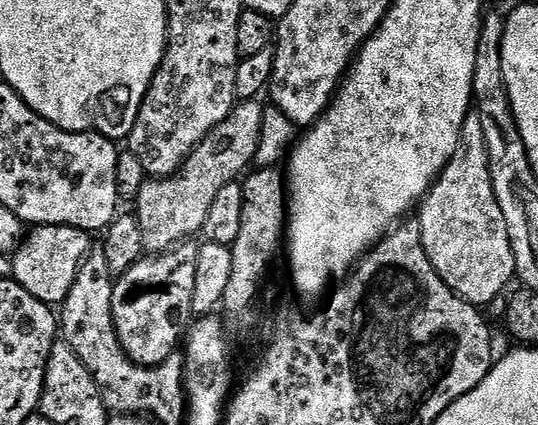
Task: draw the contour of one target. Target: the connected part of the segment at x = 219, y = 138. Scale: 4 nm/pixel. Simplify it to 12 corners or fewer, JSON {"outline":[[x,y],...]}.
{"outline":[[260,100],[237,101],[170,178],[134,203],[163,254],[203,231],[214,196],[255,163]]}

